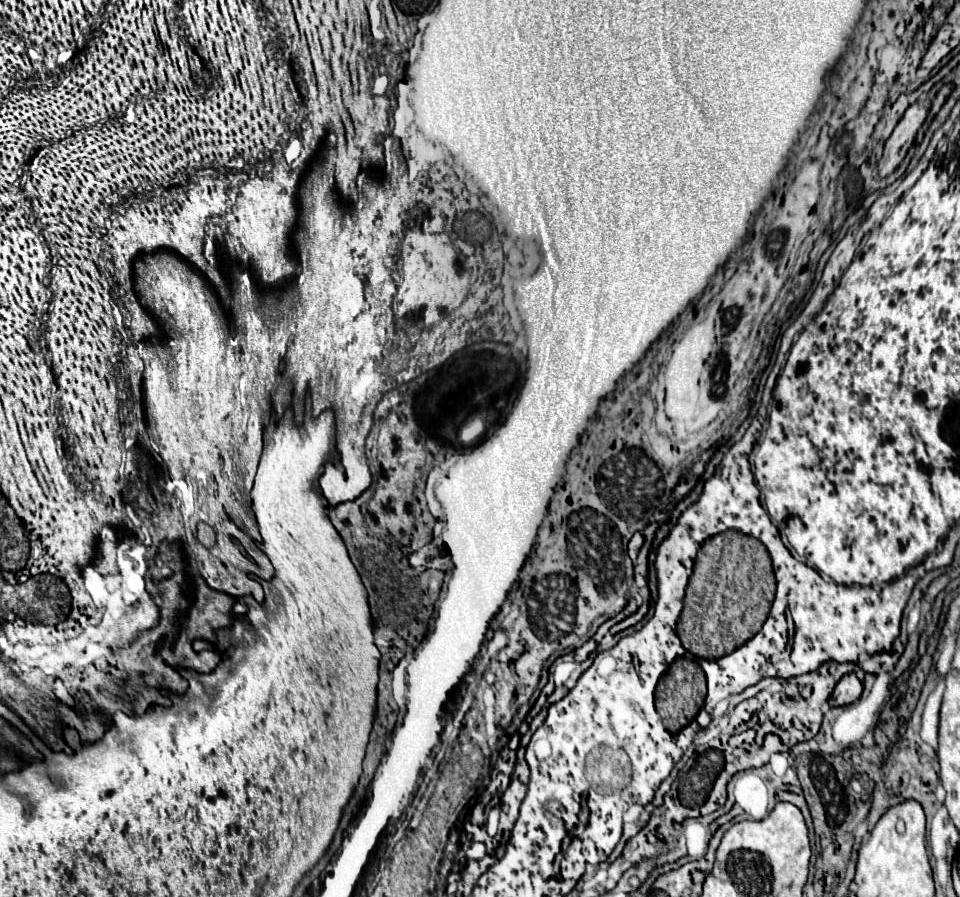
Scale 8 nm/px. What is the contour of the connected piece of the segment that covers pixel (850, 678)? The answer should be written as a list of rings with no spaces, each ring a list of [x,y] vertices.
[[[846,674],[842,680],[836,684],[832,696],[828,698],[830,706],[846,706],[858,700],[862,694],[862,682],[856,678],[856,674]]]

